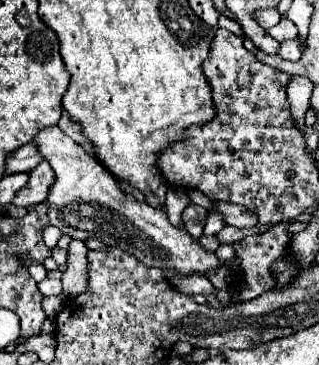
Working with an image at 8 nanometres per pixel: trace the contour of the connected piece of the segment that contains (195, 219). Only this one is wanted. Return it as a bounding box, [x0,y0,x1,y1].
[182,204,208,238]

